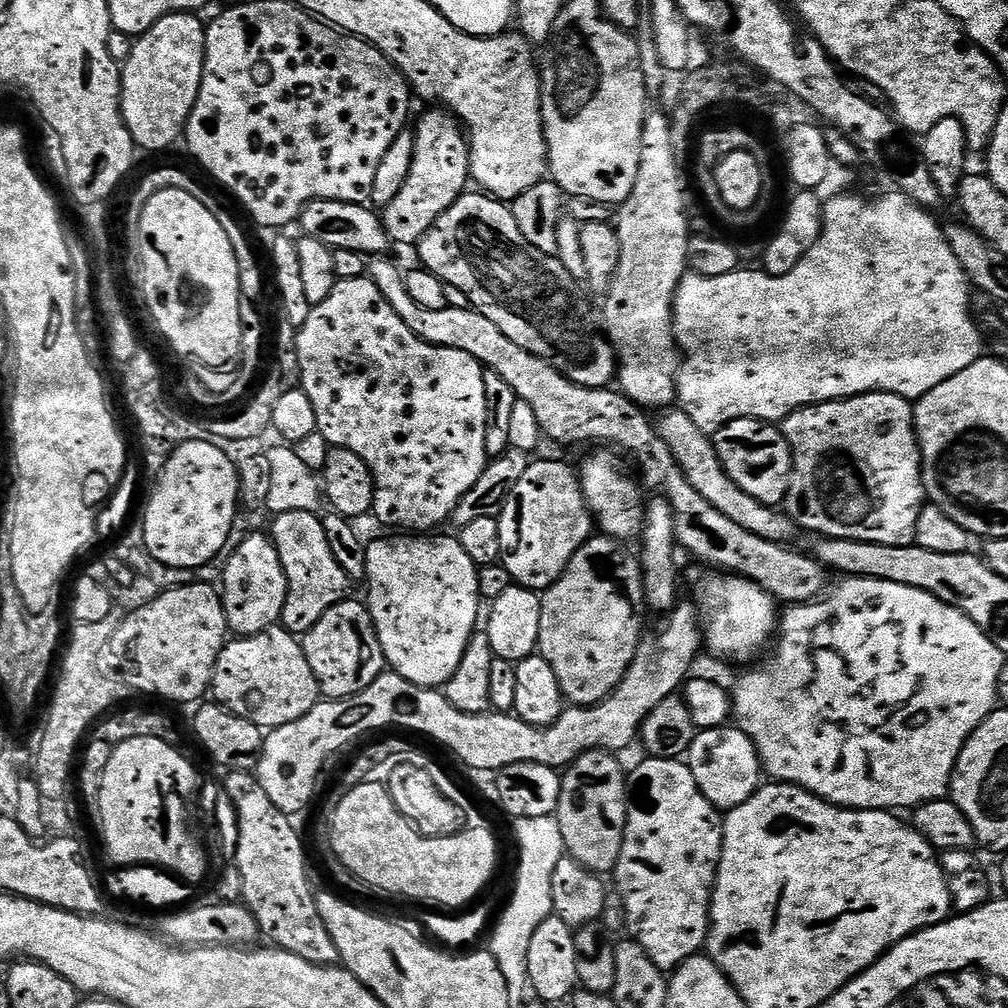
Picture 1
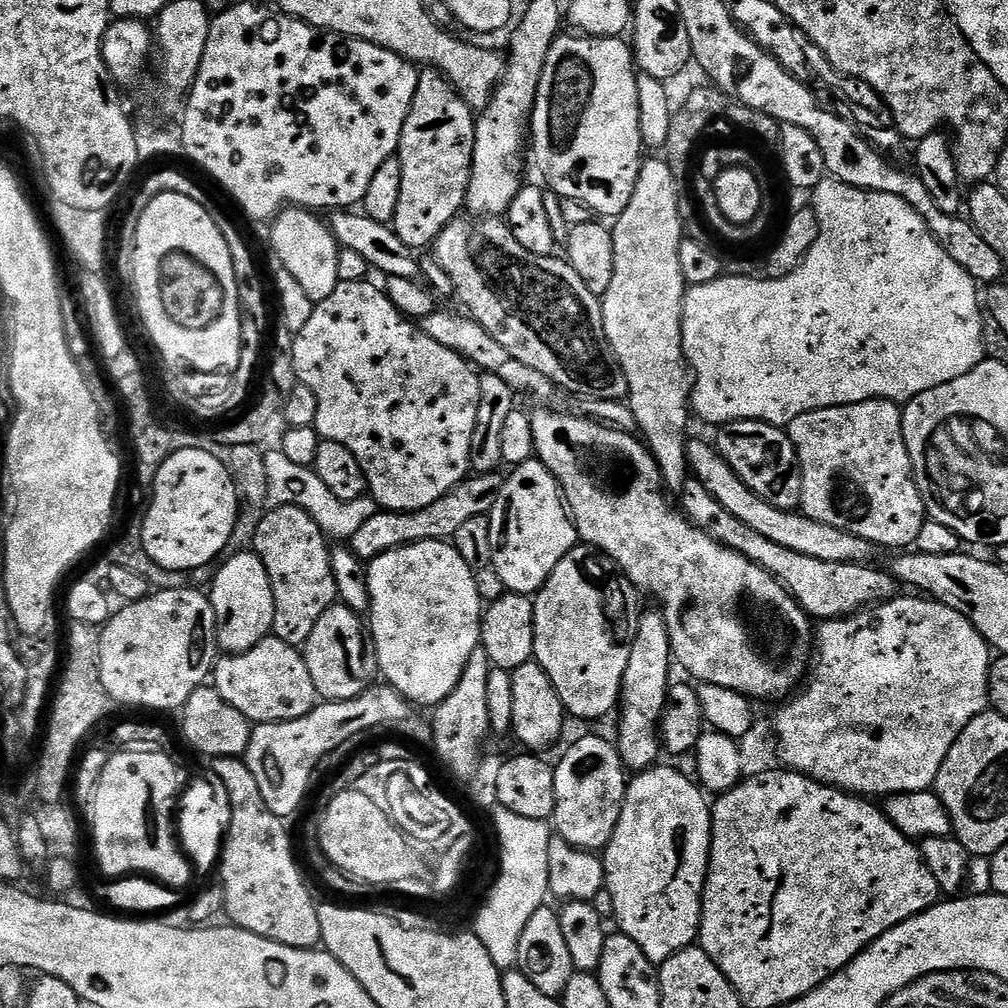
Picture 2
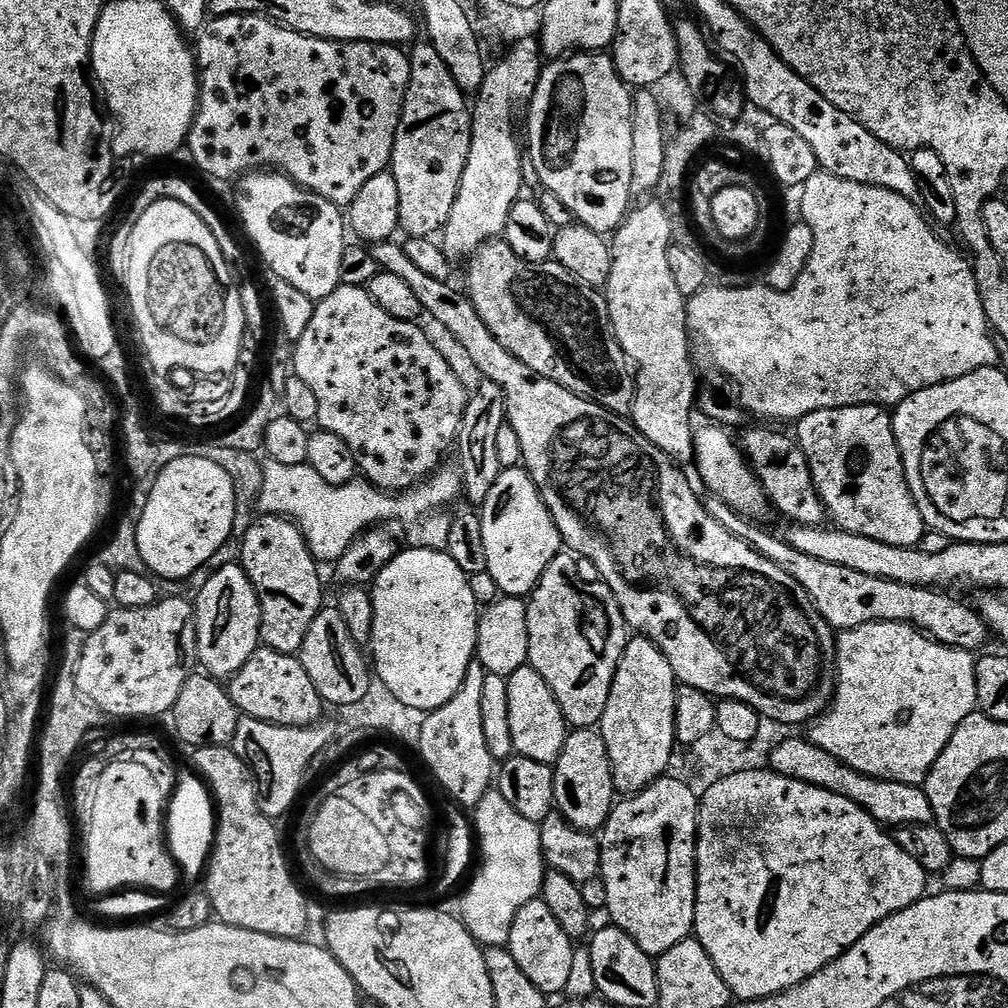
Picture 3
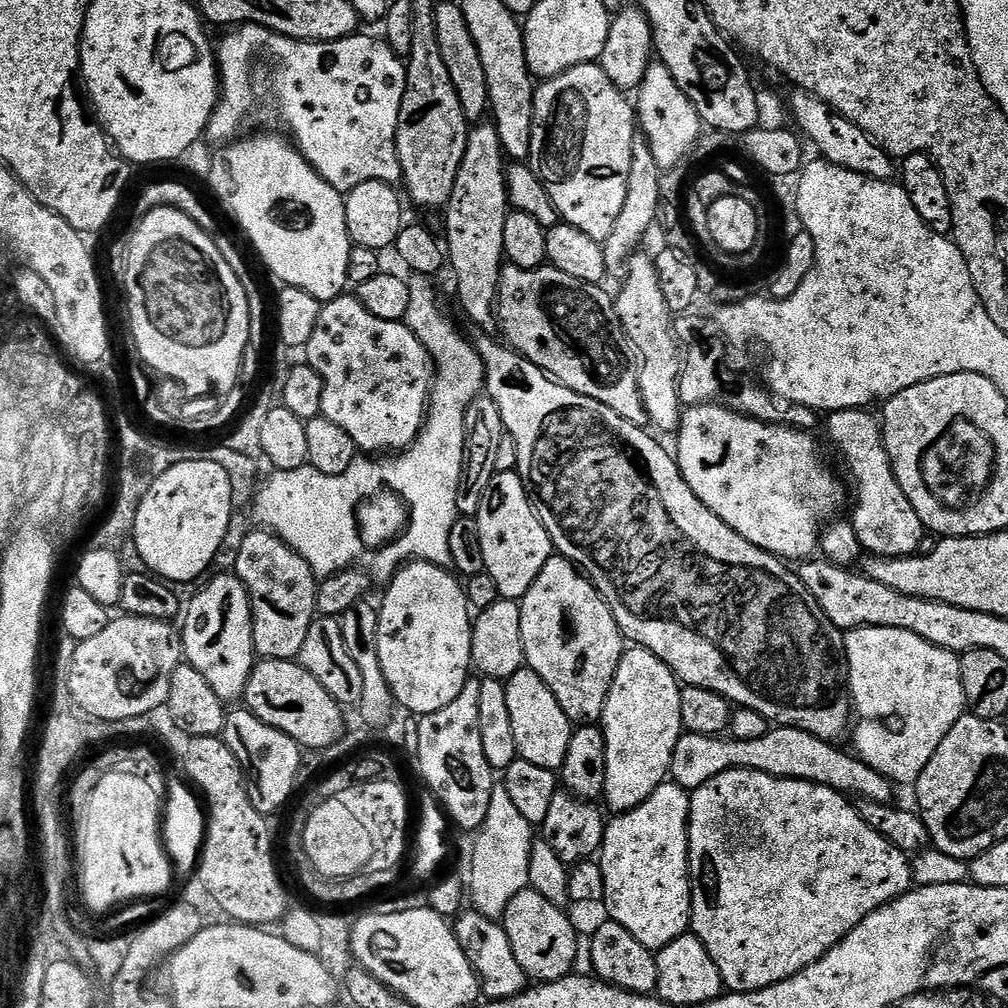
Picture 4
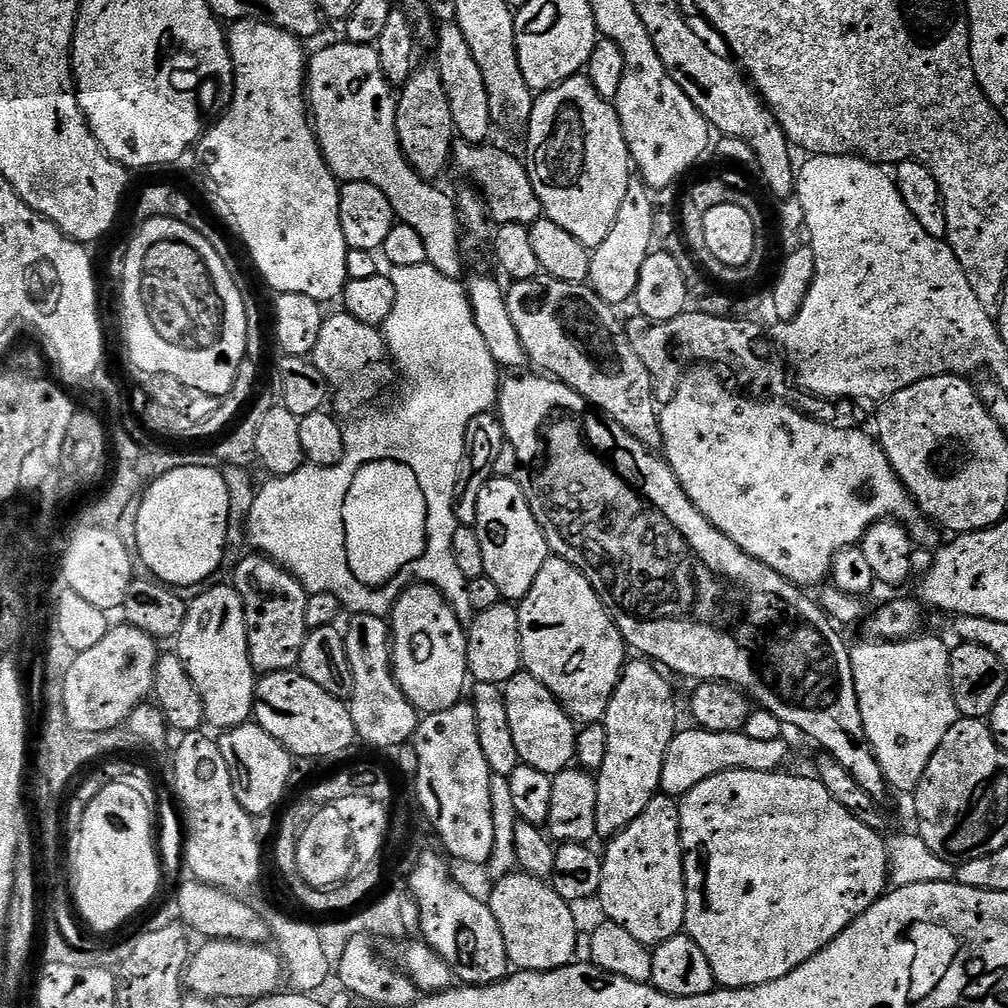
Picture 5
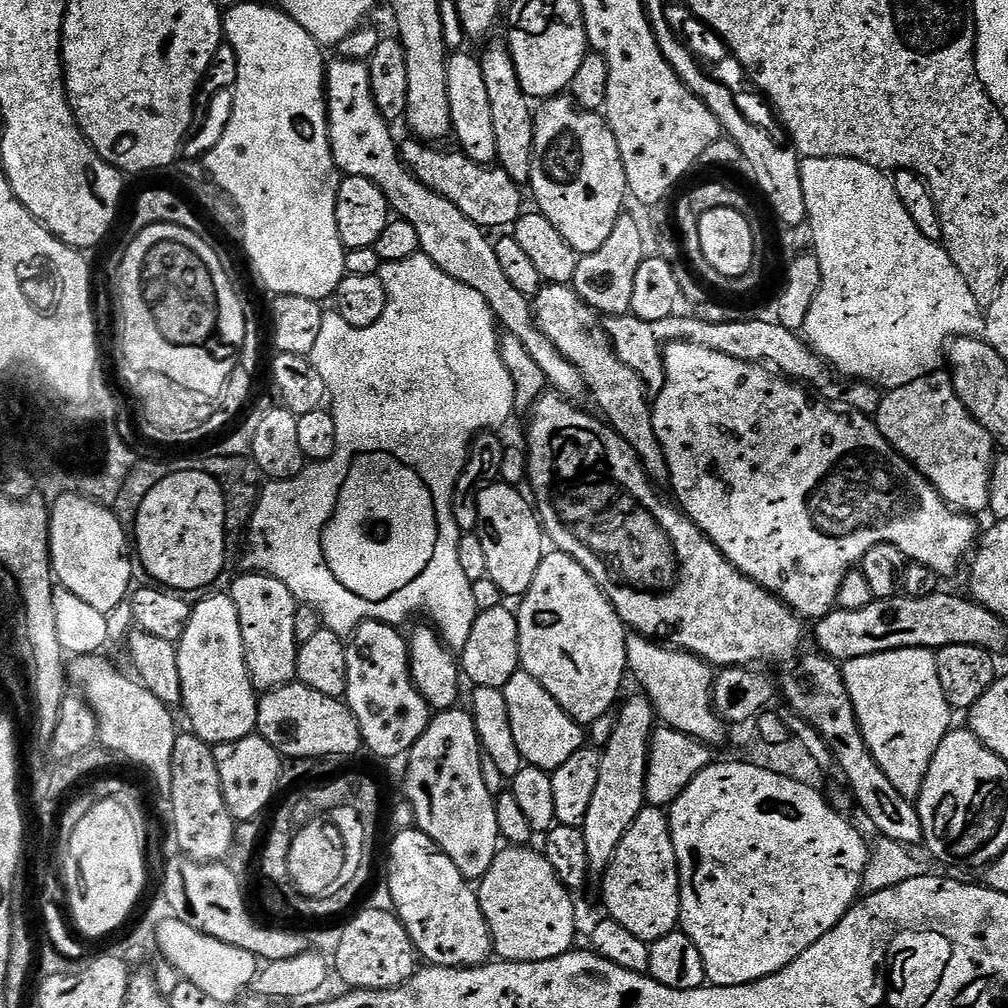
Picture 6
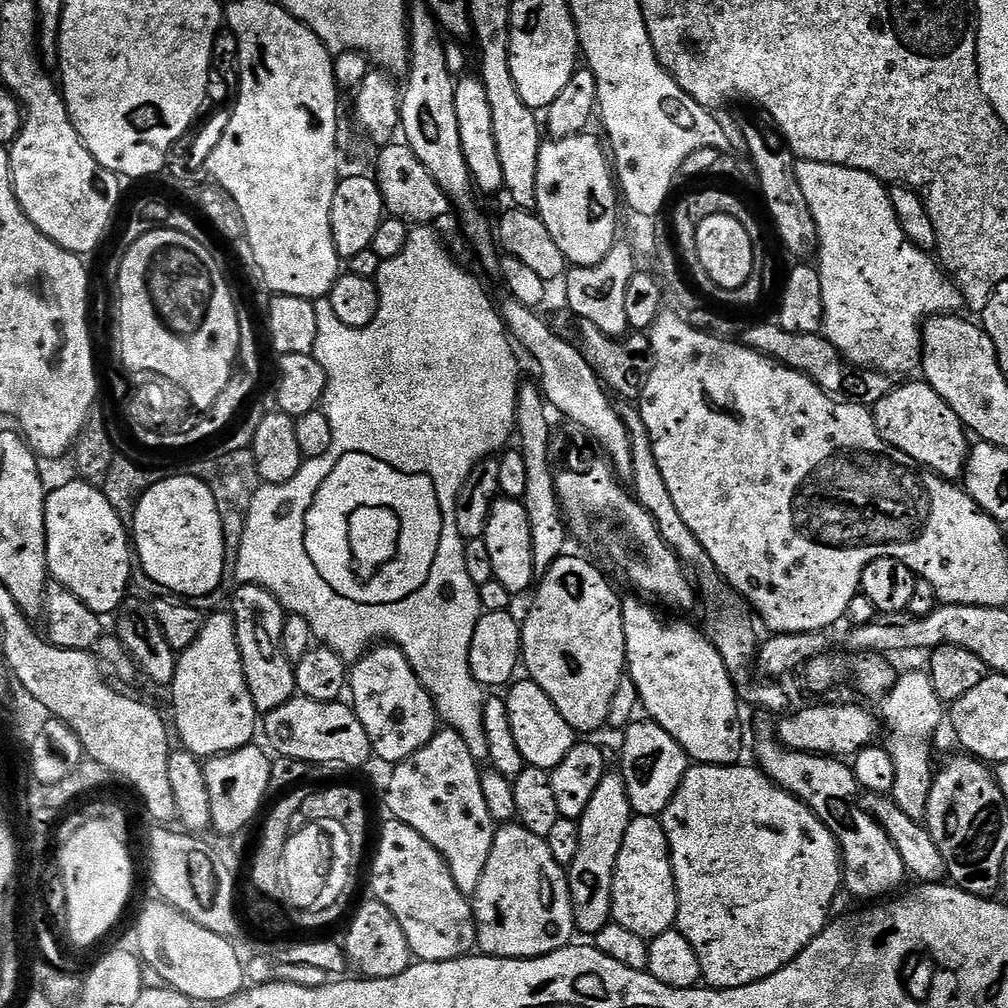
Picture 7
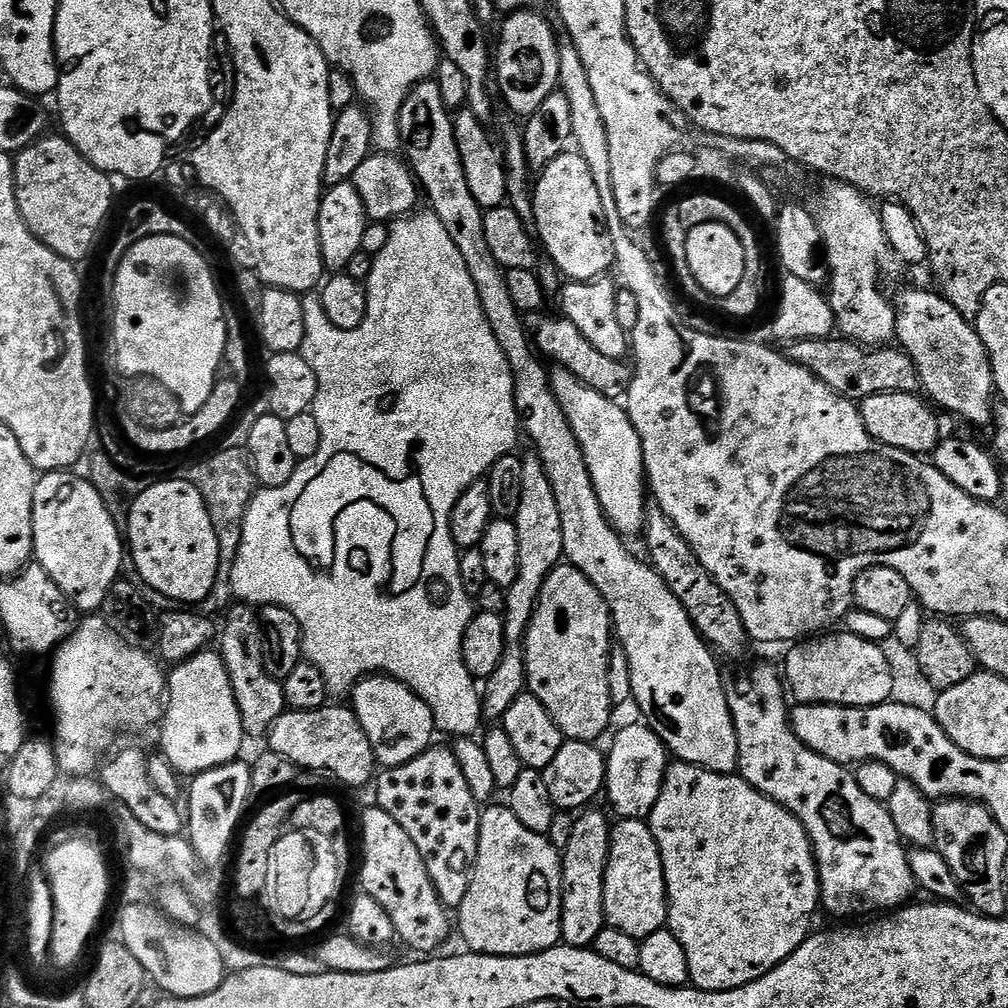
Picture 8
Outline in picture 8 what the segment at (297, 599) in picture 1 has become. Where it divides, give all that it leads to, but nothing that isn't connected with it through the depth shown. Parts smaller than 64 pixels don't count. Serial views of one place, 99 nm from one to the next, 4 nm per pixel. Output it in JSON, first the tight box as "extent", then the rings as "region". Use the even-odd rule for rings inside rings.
{"extent":[218,602,286,738],"region":[[[240,602],[227,613],[227,616],[228,621],[222,624],[218,650],[224,657],[224,665],[234,686],[234,698],[238,698],[238,710],[242,714],[245,733],[249,737],[264,738],[277,718],[286,711],[284,685],[268,671],[266,648],[262,643],[262,624],[258,619],[257,609]]]}

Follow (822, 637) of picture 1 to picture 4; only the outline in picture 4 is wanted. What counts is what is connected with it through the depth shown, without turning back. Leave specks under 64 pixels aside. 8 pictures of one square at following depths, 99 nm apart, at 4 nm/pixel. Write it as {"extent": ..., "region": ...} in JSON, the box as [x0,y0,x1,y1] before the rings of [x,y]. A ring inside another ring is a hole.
{"extent":[844,628,966,785],"region":[[[893,628],[851,629],[845,635],[844,649],[848,659],[848,690],[856,715],[851,733],[856,743],[855,755],[887,780],[897,785],[915,785],[922,770],[926,770],[926,762],[934,758],[934,750],[942,746],[942,738],[950,734],[954,722],[966,715],[960,656],[918,638],[918,634],[910,634],[910,630]]]}

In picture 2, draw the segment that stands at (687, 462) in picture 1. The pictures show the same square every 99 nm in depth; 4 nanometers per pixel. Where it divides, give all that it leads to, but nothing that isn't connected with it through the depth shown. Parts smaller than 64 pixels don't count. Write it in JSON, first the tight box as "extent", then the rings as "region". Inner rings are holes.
{"extent":[686,439,877,564],"region":[[[689,439],[686,444],[688,466],[695,483],[706,486],[710,494],[738,522],[746,522],[750,530],[758,530],[762,538],[770,538],[770,542],[778,542],[778,546],[786,546],[786,550],[795,550],[797,554],[807,554],[809,558],[822,558],[822,562],[850,562],[851,564],[867,564],[875,561],[877,545],[866,538],[858,538],[858,534],[850,534],[846,530],[838,530],[838,526],[826,526],[826,522],[814,522],[814,518],[804,515],[799,510],[787,512],[770,502],[766,502],[720,457],[711,443],[704,440]]]}

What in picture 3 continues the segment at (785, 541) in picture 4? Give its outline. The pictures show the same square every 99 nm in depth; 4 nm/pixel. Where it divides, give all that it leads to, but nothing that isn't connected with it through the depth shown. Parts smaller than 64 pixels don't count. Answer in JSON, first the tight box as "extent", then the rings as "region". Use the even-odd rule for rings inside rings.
{"extent":[694,426,766,517],"region":[[[708,426],[695,433],[696,454],[694,465],[700,471],[700,480],[708,487],[713,496],[722,498],[741,516],[751,517],[752,512],[760,512],[766,508],[764,488],[759,478],[752,470],[752,465],[746,459],[741,445],[732,441],[733,433],[723,426]]]}

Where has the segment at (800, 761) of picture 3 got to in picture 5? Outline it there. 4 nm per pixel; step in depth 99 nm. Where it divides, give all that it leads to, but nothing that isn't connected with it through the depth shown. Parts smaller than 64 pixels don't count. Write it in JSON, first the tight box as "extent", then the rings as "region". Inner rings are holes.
{"extent":[660,726,788,798],"region":[[[688,726],[688,729],[677,731],[670,746],[666,750],[666,758],[662,762],[662,778],[660,792],[665,796],[683,798],[698,782],[706,782],[706,778],[714,778],[714,774],[733,772],[734,770],[754,770],[755,772],[774,772],[785,767],[784,759],[788,756],[788,748],[783,739],[774,742],[758,742],[742,732],[707,732],[705,728]]]}

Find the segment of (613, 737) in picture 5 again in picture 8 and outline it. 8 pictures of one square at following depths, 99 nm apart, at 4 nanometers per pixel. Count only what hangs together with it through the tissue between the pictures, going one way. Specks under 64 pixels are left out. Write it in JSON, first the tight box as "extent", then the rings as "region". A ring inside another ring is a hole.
{"extent":[560,810,613,948],"region":[[[584,810],[574,819],[570,842],[562,850],[562,930],[560,939],[570,948],[592,948],[594,938],[606,927],[604,879],[613,825],[600,812]]]}

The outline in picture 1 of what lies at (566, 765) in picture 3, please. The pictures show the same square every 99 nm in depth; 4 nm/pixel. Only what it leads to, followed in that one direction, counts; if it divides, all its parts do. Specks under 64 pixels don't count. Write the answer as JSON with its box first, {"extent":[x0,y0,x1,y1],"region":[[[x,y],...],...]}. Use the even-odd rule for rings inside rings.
{"extent":[554,752,628,874],"region":[[[587,752],[563,769],[560,797],[554,813],[558,826],[562,830],[565,853],[573,856],[582,866],[586,866],[586,870],[597,874],[615,873],[618,854],[622,850],[626,830],[626,818],[628,817],[626,768],[623,768],[616,760],[619,759],[610,752]]]}

